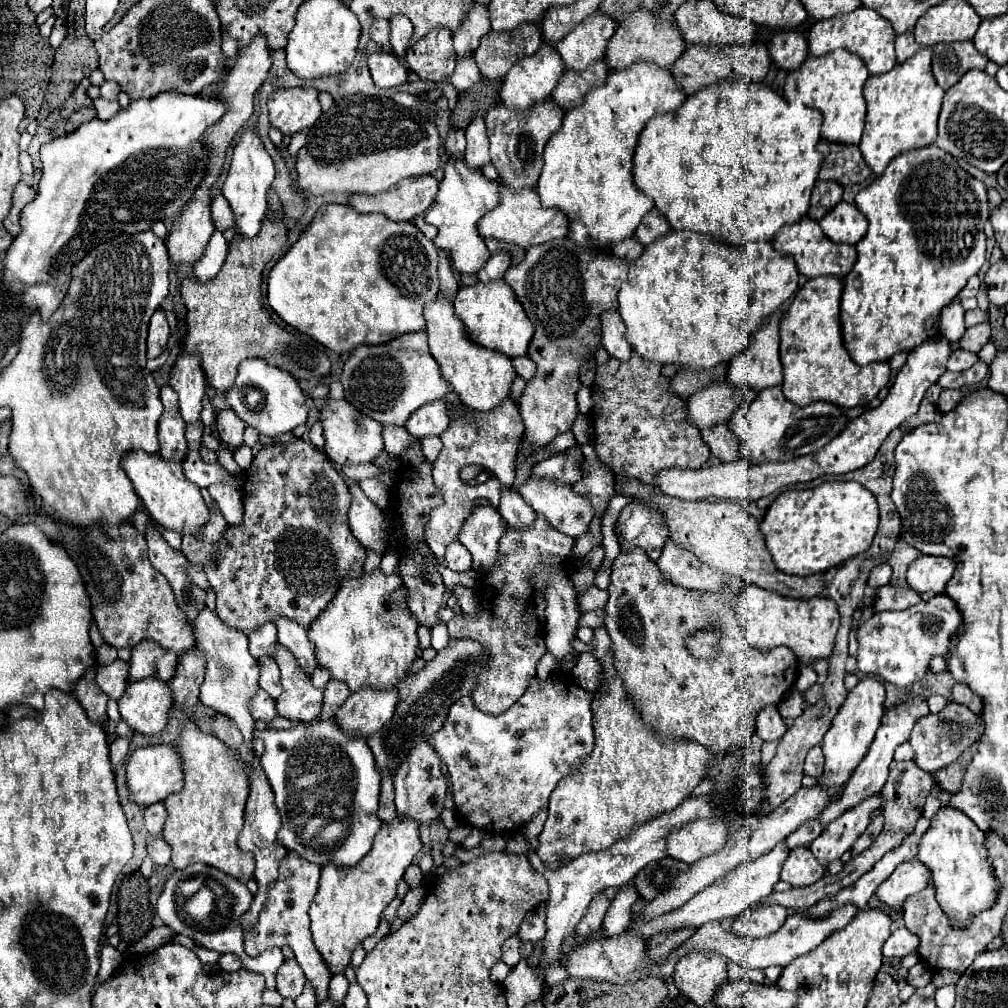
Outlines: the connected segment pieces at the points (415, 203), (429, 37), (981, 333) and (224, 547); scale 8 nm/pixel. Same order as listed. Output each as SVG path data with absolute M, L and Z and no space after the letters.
M426 175L416 179L404 179L392 189L378 195L352 193L348 195L348 205L352 205L358 213L382 213L392 221L410 221L430 209L436 193L438 181Z
M436 27L416 41L404 55L410 71L414 71L424 81L448 81L454 73L456 51L452 43L450 29Z
M984 321L966 329L966 333L960 339L960 347L972 353L978 353L988 339L990 339L990 323Z
M296 439L292 443L274 443L274 445L266 445L260 449L260 453L254 457L248 473L244 475L244 491L242 491L242 503L244 503L244 521L236 527L230 527L224 531L224 537L220 539L220 545L216 545L216 561L212 561L212 565L208 565L208 569L204 569L214 593L216 593L216 613L220 615L222 621L226 621L232 627L238 627L244 633L254 631L258 625L266 623L266 621L276 621L278 617L288 617L292 621L298 621L300 625L308 627L322 611L324 607L330 603L330 599L334 597L334 593L340 587L340 581L344 577L360 577L364 561L366 561L366 549L352 537L352 531L348 529L348 507L350 507L350 491L344 483L344 479L338 475L338 471L334 469L334 465L326 459L326 455L316 449L312 443L306 443L304 439Z

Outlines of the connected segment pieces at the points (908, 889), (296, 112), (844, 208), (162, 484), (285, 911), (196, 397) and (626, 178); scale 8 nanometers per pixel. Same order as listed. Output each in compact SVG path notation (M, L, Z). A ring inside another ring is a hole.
M914 857L912 861L904 861L904 865L898 865L894 869L892 877L888 877L888 881L880 883L880 887L876 889L876 895L890 907L898 909L898 907L902 907L902 903L908 895L914 895L928 885L930 875L932 873L928 873L928 867L922 865L922 861L918 861L918 857Z
M312 87L276 89L276 93L268 97L268 111L270 111L270 123L278 127L284 135L310 129L322 115L318 103L318 91Z
M840 201L832 211L820 219L820 227L830 241L856 245L866 233L866 217L858 211L856 205Z
M128 451L124 453L120 465L122 469L126 469L126 475L130 477L134 491L150 517L164 529L172 529L178 533L194 533L208 521L208 507L200 495L200 487L186 479L182 461L164 461L164 457L160 457L158 453Z
M288 853L284 861L280 861L280 877L272 883L272 889L268 889L268 901L264 903L264 909L260 911L258 923L252 927L252 933L244 937L244 949L250 957L256 957L260 951L268 947L292 947L296 961L300 963L308 983L316 989L316 999L324 1001L328 997L328 983L330 973L328 965L324 965L324 959L316 953L312 935L310 935L310 917L308 907L316 895L320 879L320 865L312 865L310 861L304 861L304 857L296 857L296 853Z
M180 351L172 375L170 387L178 393L180 399L180 413L186 423L194 423L202 411L202 397L206 389L206 377L200 367L200 355Z
M638 61L630 67L610 71L606 81L598 87L592 87L584 101L566 111L562 127L550 137L544 149L544 169L538 179L538 195L542 207L556 207L568 215L570 233L580 247L606 249L624 237L632 237L642 217L654 207L652 197L640 191L632 177L632 157L640 131L646 121L658 113L676 111L684 103L684 89L672 81L672 73L668 67L652 65L650 61Z

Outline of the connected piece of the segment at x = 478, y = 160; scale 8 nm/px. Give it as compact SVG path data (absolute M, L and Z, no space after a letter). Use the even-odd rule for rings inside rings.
M474 117L472 123L466 129L466 153L464 159L470 167L480 169L482 165L490 163L490 155L488 155L488 137L486 137L486 123L484 117Z

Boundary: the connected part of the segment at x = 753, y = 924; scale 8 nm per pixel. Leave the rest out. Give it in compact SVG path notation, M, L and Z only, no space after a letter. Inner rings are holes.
M766 905L766 907L758 907L754 909L748 917L740 915L732 921L732 931L736 931L738 935L744 937L766 937L770 933L774 933L776 929L780 929L780 925L786 921L788 917L788 909L784 909L782 905Z

